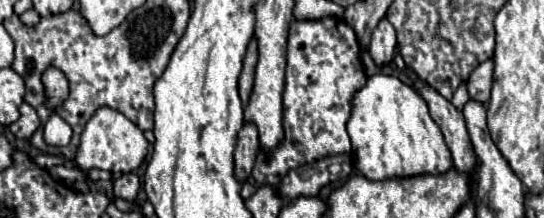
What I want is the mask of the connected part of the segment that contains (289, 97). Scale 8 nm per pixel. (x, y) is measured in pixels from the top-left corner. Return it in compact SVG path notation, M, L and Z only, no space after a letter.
M323 17L323 19L301 19L291 21L289 37L287 37L287 71L285 71L285 89L283 89L283 141L271 151L263 151L257 155L253 177L259 185L277 185L287 171L301 167L303 163L313 163L315 159L323 159L327 155L351 153L351 141L347 135L347 119L351 117L351 99L357 89L363 87L367 75L361 63L361 47L355 31L343 23L339 17Z

